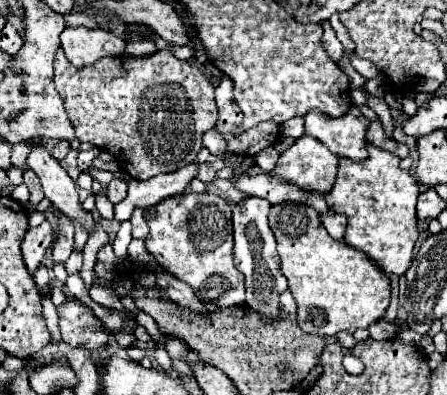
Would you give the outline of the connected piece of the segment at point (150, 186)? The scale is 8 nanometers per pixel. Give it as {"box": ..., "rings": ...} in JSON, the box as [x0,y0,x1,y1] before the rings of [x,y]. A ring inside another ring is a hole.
{"box":[115,167,197,221],"rings":[[[183,167],[181,171],[169,175],[155,175],[147,181],[131,179],[127,197],[115,205],[115,219],[127,221],[135,207],[147,209],[165,201],[167,197],[183,193],[195,175],[197,175],[197,167]]]}

